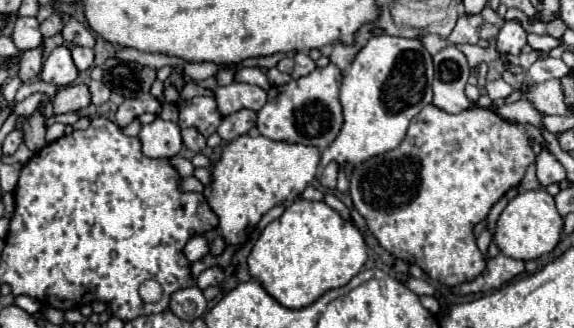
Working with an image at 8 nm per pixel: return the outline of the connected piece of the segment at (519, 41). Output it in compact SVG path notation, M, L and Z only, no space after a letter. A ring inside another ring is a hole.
M517 20L505 22L497 34L497 52L519 54L525 44L527 44L527 30L523 28L523 24Z

